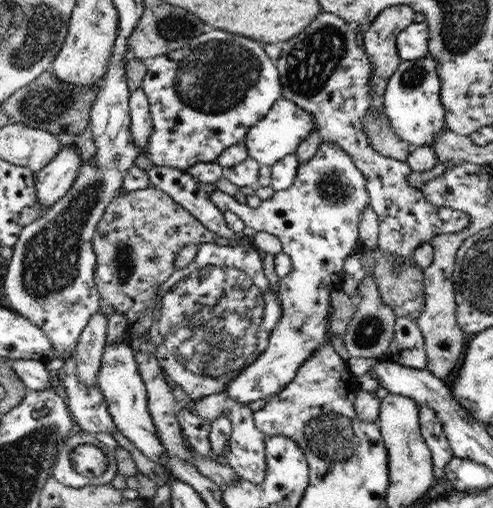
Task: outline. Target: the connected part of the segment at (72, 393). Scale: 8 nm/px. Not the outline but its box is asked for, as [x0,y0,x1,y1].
[60,373,117,433]

